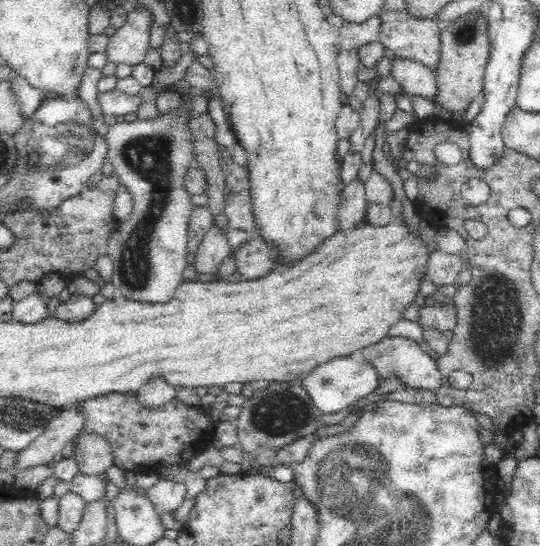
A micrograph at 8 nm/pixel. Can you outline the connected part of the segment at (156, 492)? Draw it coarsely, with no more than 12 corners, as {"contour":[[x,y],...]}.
{"contour":[[157,477],[146,497],[156,514],[170,513],[187,497],[184,483]]}

